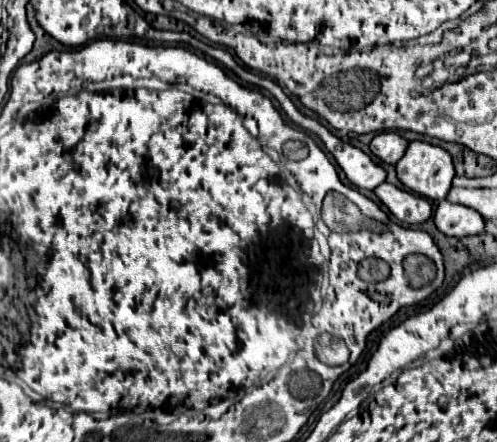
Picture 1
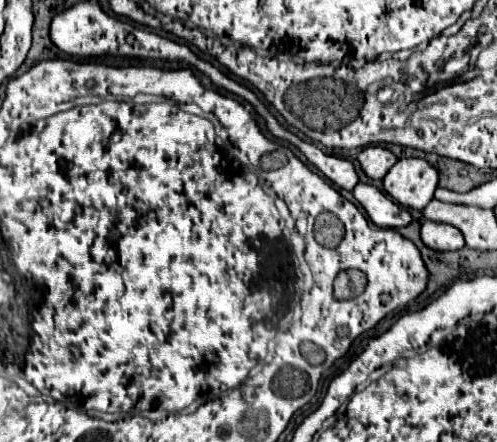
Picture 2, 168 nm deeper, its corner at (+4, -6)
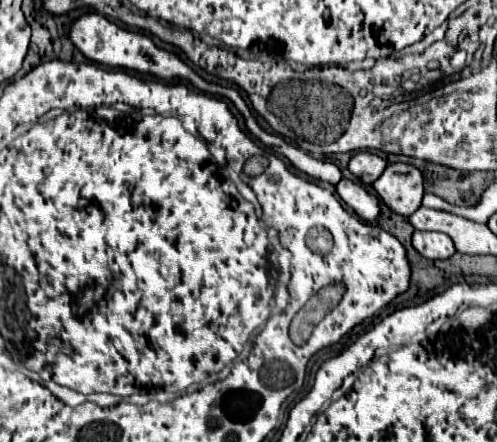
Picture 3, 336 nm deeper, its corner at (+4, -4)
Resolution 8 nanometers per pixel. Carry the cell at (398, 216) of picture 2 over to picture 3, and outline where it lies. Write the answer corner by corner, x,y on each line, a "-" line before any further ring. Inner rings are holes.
341,180
337,184
337,192
339,196
355,210
355,214
365,220
365,222
373,222
381,216
381,206
379,206
379,198
369,194
361,184
353,182
353,180

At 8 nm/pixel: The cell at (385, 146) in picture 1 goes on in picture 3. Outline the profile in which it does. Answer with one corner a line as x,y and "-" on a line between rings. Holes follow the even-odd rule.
357,152
351,162
349,162
349,170
363,182
363,184
373,184
385,170
387,162
377,156
375,152

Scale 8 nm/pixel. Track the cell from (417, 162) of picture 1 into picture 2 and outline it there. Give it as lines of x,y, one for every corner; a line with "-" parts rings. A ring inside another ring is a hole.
401,158
383,178
383,188
397,204
423,210
437,188
437,172
421,158

